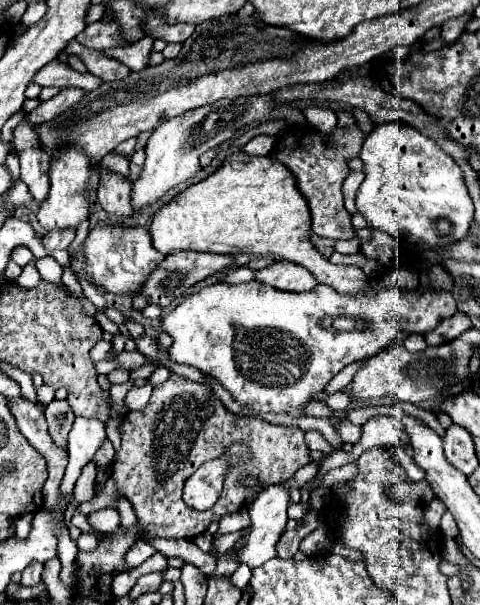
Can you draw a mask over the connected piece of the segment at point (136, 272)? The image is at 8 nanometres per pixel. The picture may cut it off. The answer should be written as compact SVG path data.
M98 225L90 231L86 239L86 267L84 273L102 289L114 295L138 295L140 285L146 277L162 263L164 255L160 255L150 239L150 233L142 227L106 227Z

